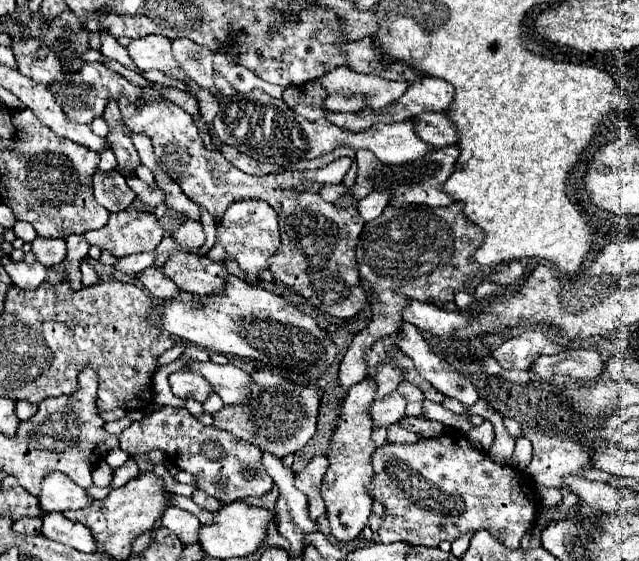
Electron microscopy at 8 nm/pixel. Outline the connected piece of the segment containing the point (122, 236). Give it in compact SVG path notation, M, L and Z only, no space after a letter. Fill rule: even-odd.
M132 208L110 214L110 220L104 228L84 234L92 246L110 250L118 258L154 250L162 236L162 224L152 212L138 212Z

